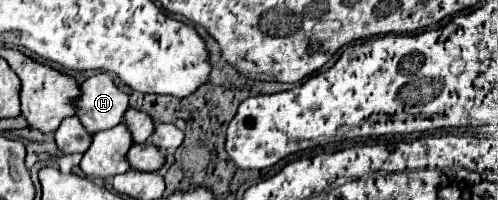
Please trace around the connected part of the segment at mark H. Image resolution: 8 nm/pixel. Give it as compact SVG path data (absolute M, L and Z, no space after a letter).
M97 73L81 85L83 95L77 99L77 117L89 133L111 129L123 123L129 107L129 95L123 93L109 73Z

